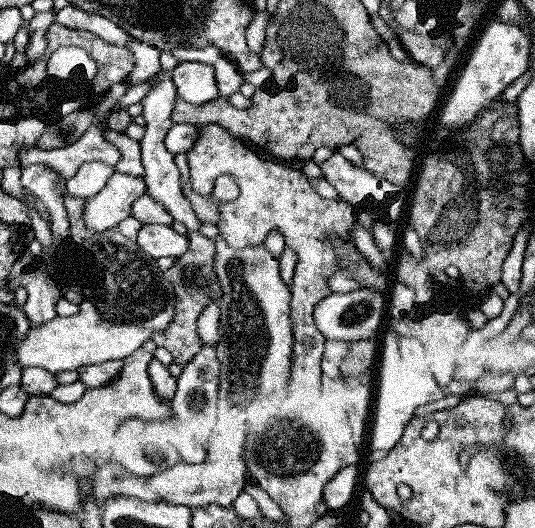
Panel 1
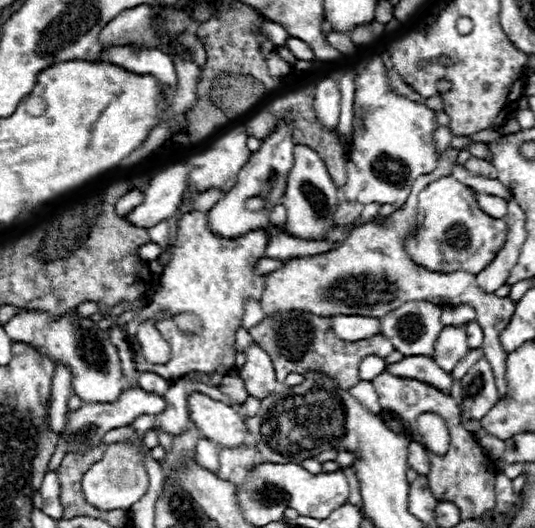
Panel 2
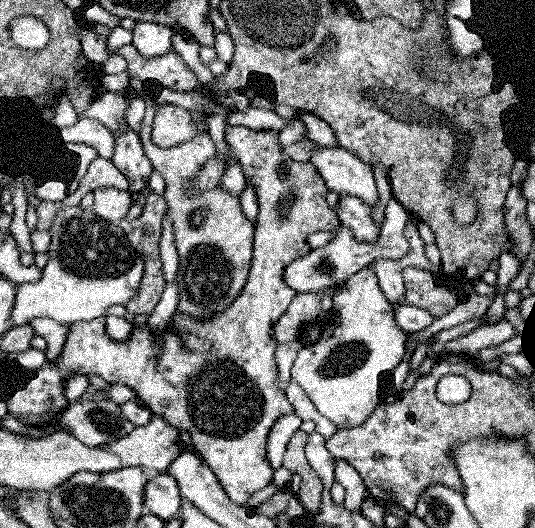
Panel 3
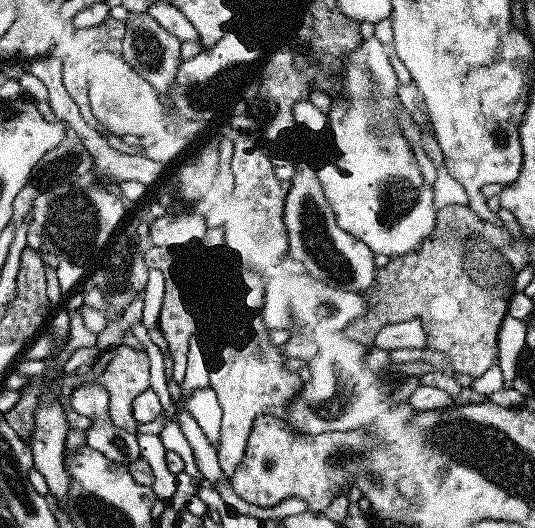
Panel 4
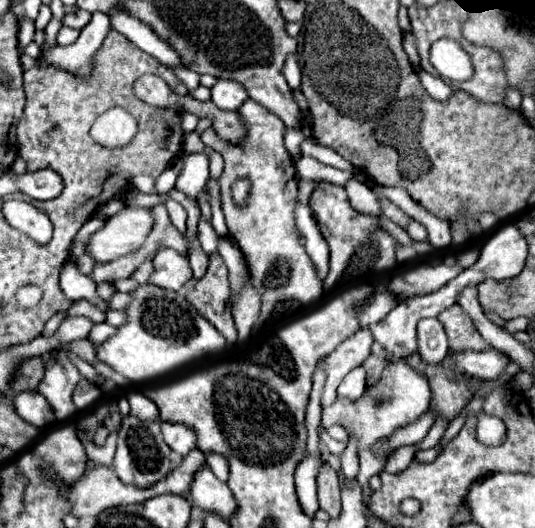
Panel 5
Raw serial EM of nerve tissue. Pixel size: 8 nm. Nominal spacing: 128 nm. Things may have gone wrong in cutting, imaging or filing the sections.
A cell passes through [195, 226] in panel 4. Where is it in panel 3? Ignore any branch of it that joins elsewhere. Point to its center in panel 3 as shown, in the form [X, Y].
[111, 205]

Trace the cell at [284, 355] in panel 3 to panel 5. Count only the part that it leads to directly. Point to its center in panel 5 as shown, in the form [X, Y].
[336, 447]

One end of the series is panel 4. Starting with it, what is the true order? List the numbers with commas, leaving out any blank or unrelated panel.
4, 2, 1, 3, 5

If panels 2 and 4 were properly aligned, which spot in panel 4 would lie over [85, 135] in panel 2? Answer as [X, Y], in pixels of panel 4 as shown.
[470, 79]

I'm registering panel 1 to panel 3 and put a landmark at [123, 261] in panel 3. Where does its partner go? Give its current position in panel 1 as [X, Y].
[163, 300]

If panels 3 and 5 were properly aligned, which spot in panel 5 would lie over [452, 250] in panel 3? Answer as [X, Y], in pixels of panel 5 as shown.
[496, 290]

